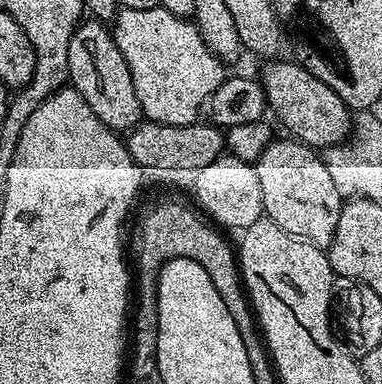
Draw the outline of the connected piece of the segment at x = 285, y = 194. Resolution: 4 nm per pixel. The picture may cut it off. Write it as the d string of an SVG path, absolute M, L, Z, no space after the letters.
M273 140L254 163L262 187L263 216L282 227L282 231L326 251L334 239L334 231L338 231L340 192L334 187L334 179L330 179L330 171L317 150L298 140L287 140Z

